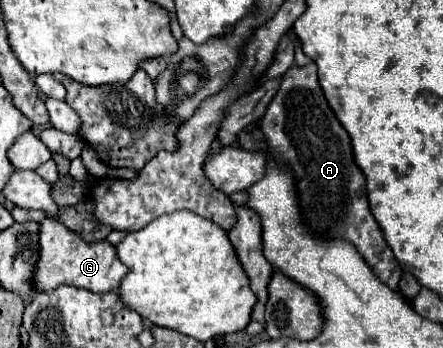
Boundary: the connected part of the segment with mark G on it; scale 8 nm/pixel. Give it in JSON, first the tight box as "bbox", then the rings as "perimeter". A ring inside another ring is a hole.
{"bbox":[32,217,124,293],"perimeter":[[[50,217],[40,221],[38,247],[40,259],[34,269],[32,287],[40,293],[50,293],[60,285],[72,285],[78,289],[88,289],[92,293],[116,291],[124,275],[124,265],[120,263],[120,259],[116,259],[116,249],[108,241],[84,243],[80,241],[80,237],[72,235],[72,231],[64,231],[64,227],[60,227],[60,223]]]}

